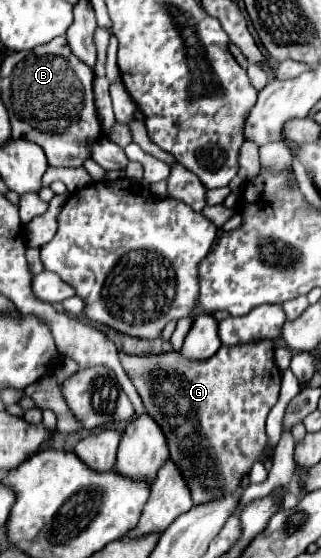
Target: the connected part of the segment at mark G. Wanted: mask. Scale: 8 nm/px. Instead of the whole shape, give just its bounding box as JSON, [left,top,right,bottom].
[119,341,281,505]

